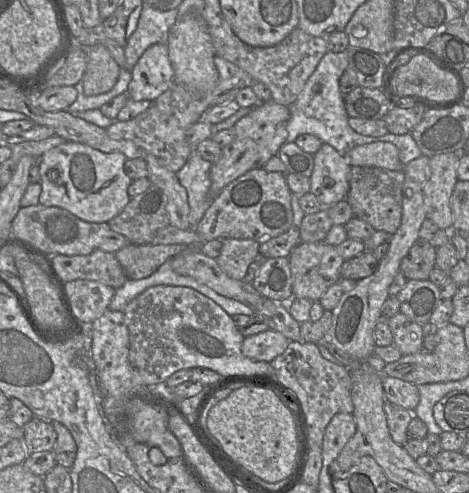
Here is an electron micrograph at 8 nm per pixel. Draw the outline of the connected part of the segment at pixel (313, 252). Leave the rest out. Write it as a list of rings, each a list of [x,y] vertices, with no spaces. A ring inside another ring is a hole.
[[[301,241],[288,256],[292,276],[293,297],[319,301],[333,284],[337,283],[344,259],[337,246],[324,241]]]

